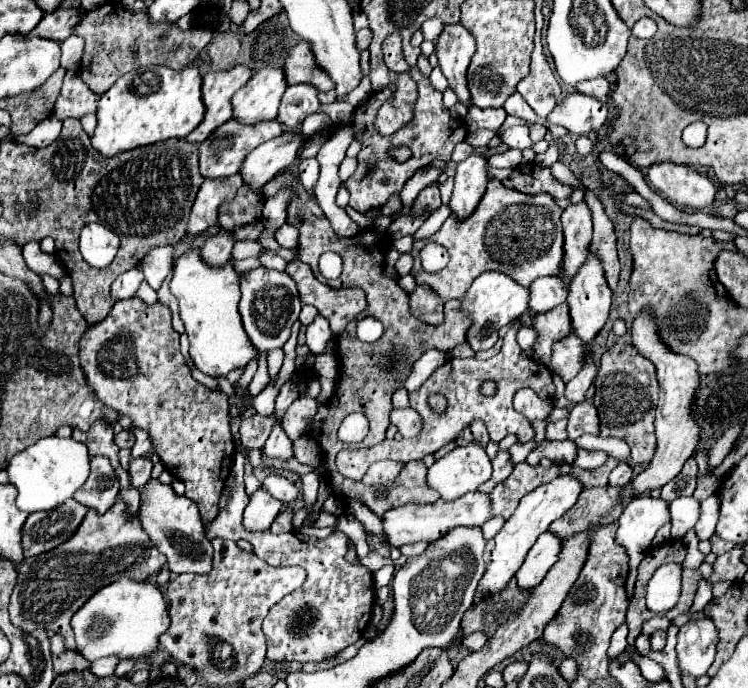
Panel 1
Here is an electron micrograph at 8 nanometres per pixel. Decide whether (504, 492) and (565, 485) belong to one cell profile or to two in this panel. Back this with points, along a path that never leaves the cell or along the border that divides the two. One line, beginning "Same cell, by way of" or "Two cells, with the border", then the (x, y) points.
Two cells, with the border (506, 520), (513, 516), (520, 500), (525, 495), (566, 472)

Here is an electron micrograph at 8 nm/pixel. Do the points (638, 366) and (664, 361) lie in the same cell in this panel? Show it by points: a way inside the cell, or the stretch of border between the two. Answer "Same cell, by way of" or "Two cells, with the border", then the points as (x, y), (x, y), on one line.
Two cells, with the border (628, 340), (643, 357), (646, 357), (653, 363), (656, 369), (660, 391), (654, 420), (657, 444)

